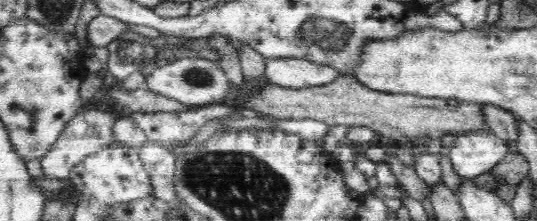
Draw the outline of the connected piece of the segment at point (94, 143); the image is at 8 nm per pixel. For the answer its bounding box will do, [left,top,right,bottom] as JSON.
[40,105,118,179]

